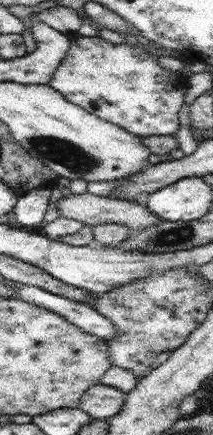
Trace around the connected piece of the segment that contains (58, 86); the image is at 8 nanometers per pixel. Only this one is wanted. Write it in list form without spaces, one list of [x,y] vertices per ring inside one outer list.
[[[71,34],[69,36],[69,50],[61,58],[57,70],[53,72],[53,76],[49,80],[49,88],[53,88],[55,92],[59,92],[59,96],[63,96],[71,104],[83,108],[85,112],[89,112],[93,116],[107,120],[111,124],[117,124],[119,128],[131,132],[133,136],[149,138],[149,136],[157,136],[157,134],[159,136],[175,136],[177,134],[177,130],[179,130],[177,112],[183,104],[183,98],[189,90],[189,84],[183,76],[173,74],[169,70],[163,70],[157,64],[157,56],[145,54],[137,46],[109,44],[99,36],[87,38],[87,36]]]

